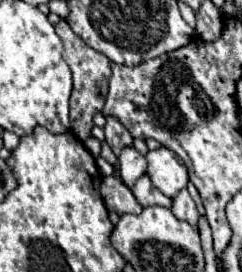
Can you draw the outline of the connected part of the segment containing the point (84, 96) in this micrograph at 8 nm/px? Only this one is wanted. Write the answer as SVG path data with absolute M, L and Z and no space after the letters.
M65 20L55 24L55 32L63 40L63 46L65 46L63 56L65 56L65 62L69 64L69 68L73 72L73 94L71 94L71 102L69 102L71 132L75 136L79 136L79 140L87 140L91 136L91 128L93 128L93 114L101 112L105 98L107 98L109 78L111 78L111 62L107 56L103 56L101 52L95 52L79 36L75 36Z

